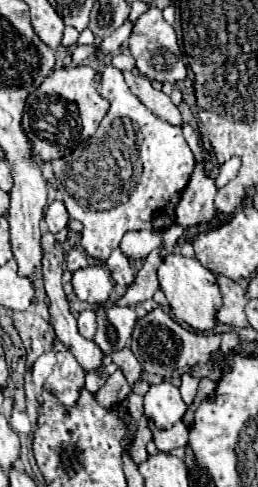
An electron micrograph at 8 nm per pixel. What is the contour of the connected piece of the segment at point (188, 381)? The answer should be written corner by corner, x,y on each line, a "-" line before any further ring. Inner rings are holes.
185,373
183,377
181,377
181,387
179,387
179,391
181,391
181,397
183,397
183,401
187,403
187,405
191,405
193,403
193,399
195,399
195,393
197,393
197,385
199,385
199,377
195,377
193,373

